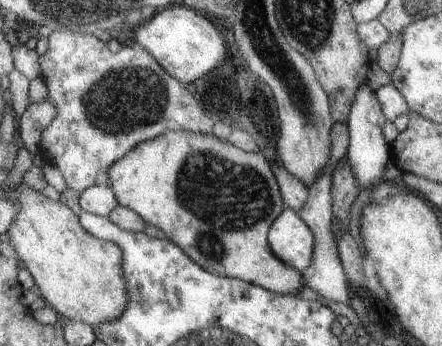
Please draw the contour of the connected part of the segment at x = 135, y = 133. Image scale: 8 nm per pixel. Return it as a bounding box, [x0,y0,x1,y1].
[39,29,213,193]

